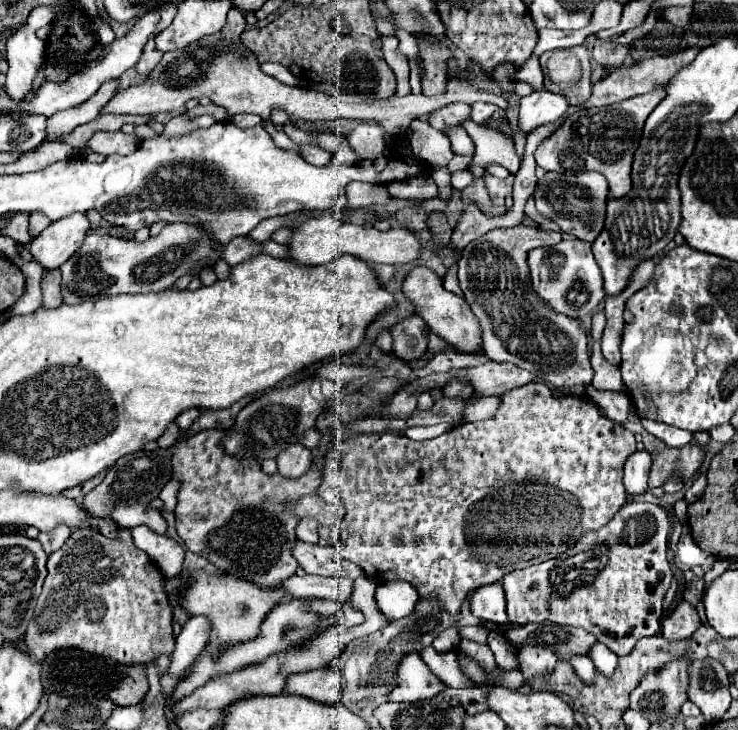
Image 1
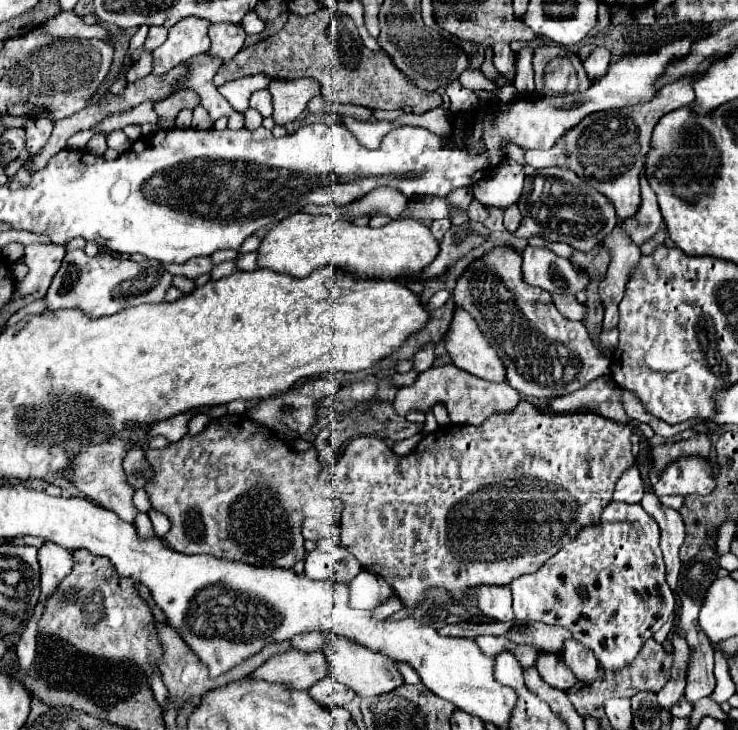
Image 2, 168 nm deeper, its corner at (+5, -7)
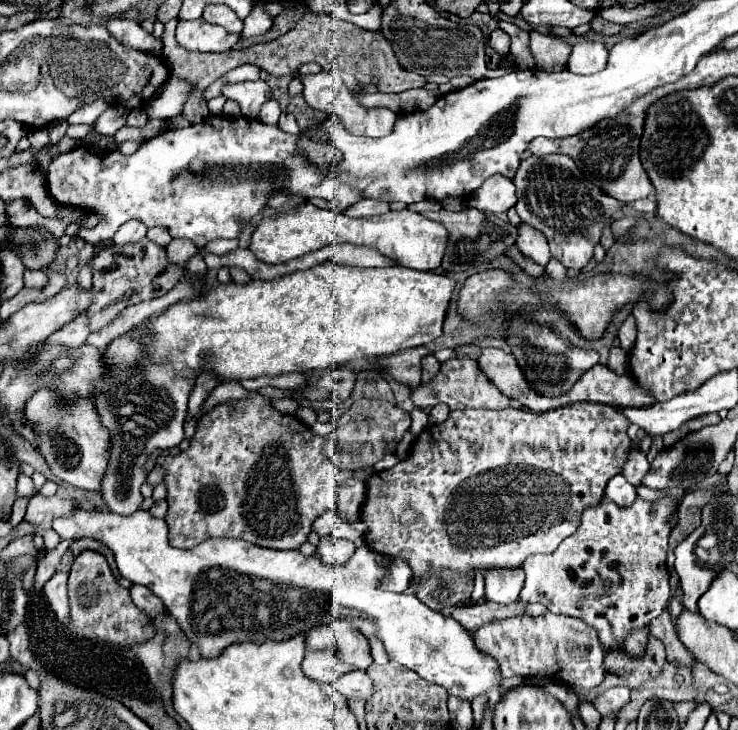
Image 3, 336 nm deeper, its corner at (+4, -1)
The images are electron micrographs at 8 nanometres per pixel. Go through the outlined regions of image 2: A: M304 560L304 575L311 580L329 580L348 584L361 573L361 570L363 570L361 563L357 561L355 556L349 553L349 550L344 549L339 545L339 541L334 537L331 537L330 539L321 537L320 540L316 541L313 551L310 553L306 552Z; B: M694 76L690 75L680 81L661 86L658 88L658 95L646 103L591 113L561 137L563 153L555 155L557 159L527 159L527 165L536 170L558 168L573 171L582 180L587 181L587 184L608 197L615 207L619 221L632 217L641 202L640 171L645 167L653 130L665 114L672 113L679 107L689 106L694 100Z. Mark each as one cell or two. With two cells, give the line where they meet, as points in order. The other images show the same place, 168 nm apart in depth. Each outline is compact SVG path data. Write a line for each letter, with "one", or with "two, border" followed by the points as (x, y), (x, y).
A: one
B: one

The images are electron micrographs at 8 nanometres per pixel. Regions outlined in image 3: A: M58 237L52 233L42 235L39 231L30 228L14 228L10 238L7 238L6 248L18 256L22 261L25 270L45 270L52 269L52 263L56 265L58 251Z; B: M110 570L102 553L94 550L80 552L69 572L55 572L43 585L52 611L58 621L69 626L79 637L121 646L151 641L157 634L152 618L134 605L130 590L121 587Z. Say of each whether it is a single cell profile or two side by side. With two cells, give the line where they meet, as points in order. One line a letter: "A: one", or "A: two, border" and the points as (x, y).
A: one
B: two, border (69, 572), (66, 580), (66, 594), (70, 615), (69, 625)

